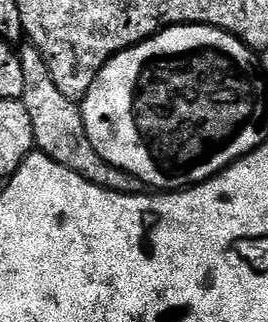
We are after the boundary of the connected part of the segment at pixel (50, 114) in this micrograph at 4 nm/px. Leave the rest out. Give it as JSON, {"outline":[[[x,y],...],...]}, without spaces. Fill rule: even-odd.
{"outline":[[[26,42],[21,45],[18,57],[20,66],[24,66],[24,94],[21,101],[28,110],[28,118],[32,118],[32,130],[37,151],[60,162],[60,166],[80,174],[80,178],[84,178],[104,190],[112,190],[129,196],[143,195],[144,185],[140,178],[112,166],[104,158],[100,158],[100,154],[94,149],[86,133],[81,107],[75,101],[64,98],[64,94],[57,88],[56,82],[52,82],[50,71],[40,50],[36,50],[34,44]]]}

